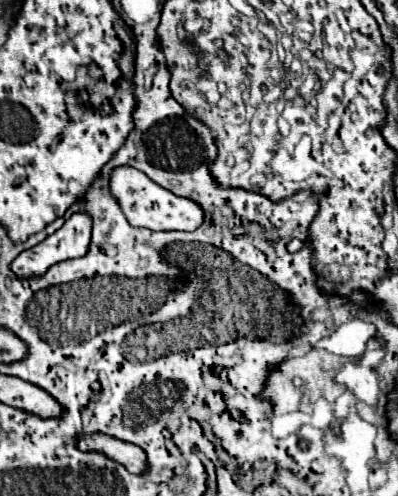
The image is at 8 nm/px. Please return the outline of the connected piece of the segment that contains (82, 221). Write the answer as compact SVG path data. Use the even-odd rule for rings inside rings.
M74 213L54 235L22 251L14 259L12 271L24 279L28 275L44 275L52 263L83 257L89 249L91 230L91 218L84 213Z

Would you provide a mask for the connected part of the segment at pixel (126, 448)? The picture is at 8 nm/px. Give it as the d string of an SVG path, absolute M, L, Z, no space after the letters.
M90 433L90 435L78 435L76 447L80 451L96 451L106 455L108 459L124 465L130 473L144 471L144 451L140 447L120 441L116 437L104 435L104 433Z

